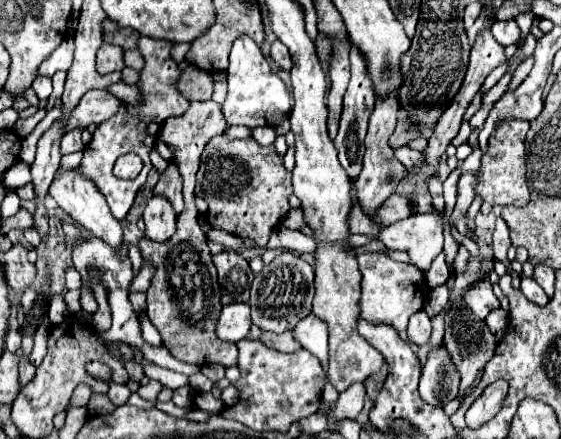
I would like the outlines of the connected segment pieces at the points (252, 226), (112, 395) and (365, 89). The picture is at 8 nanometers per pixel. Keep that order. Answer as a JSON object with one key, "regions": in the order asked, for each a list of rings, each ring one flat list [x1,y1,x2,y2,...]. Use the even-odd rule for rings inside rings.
{"regions":[[[222,133,204,147,196,173,196,197,202,197,208,203,206,215,212,229,222,229,230,235,252,239,258,247,266,247,272,231,290,209,290,175,292,173,284,167,274,145,262,147,254,139,230,141]],[[110,383,108,399,110,399,110,401,116,405,116,407,124,405,124,403,128,401,128,397,130,397,130,389,128,389,126,385,116,385,116,383]],[[352,47,350,51,350,63,352,63,352,79,348,85,348,91,344,95,344,111,342,111,342,119,340,119,340,129,338,135,334,139,334,145,338,149,338,157,342,167,346,169,350,179,356,179,360,169,362,169,362,157,364,157,364,137,368,131,368,119,370,113,374,111,376,105,376,95,372,91,372,83,368,83,368,75,364,75,364,57,360,55,360,51,356,51,356,47]]]}

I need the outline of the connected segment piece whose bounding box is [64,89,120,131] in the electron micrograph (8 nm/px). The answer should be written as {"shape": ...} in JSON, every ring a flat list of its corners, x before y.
{"shape":[[90,89,82,95,80,103,70,113,68,121,64,123,64,131,72,129,86,129,90,123,102,123,104,119,112,117,120,107,120,99,110,95,104,89]]}

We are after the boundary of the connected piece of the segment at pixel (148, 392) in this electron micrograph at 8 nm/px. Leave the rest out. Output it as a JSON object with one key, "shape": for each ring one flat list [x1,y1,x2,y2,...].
{"shape":[[148,381,146,385,140,385,138,393,140,393,142,399,156,399,156,395,160,393,160,389,162,389,162,385,158,381]]}

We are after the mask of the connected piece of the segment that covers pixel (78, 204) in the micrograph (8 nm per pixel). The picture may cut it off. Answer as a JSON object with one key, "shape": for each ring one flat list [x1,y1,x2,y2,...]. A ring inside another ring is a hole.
{"shape":[[76,169,66,171,66,173,56,173,56,179,52,181,50,187,50,195,56,199,56,203,84,229,88,229,94,237,102,239,104,243,108,243,112,249,120,249,124,245,124,237,122,237,122,225,118,219,112,217,112,213,108,211,108,203,104,199,104,195,100,195,100,191,96,191,94,183,88,183,88,179,84,179]]}

